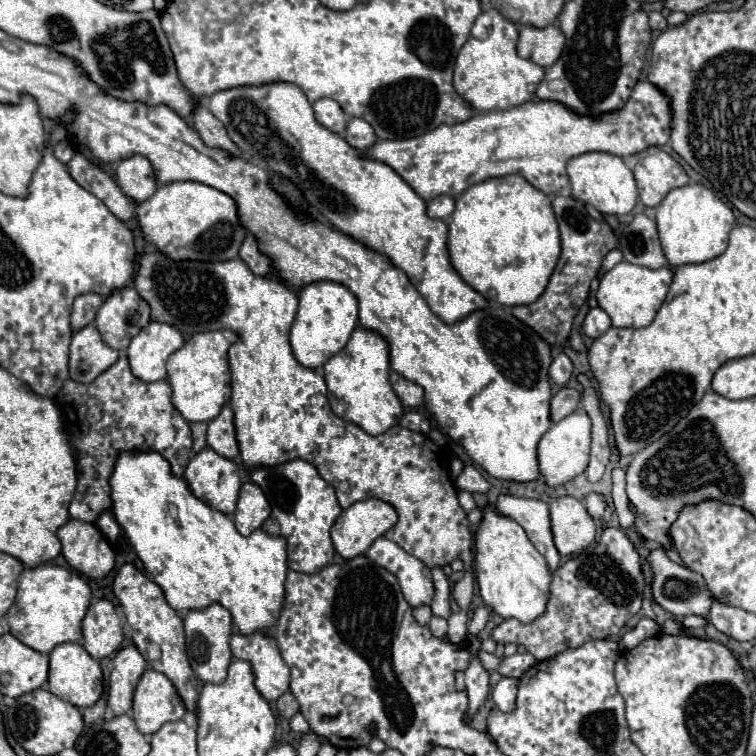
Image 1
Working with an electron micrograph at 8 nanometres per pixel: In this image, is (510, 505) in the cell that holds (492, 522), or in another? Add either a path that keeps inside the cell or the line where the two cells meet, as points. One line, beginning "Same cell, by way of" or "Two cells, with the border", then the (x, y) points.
Two cells, with the border (494, 507), (499, 514), (512, 518), (523, 528), (531, 544), (545, 557), (549, 568), (554, 571)

